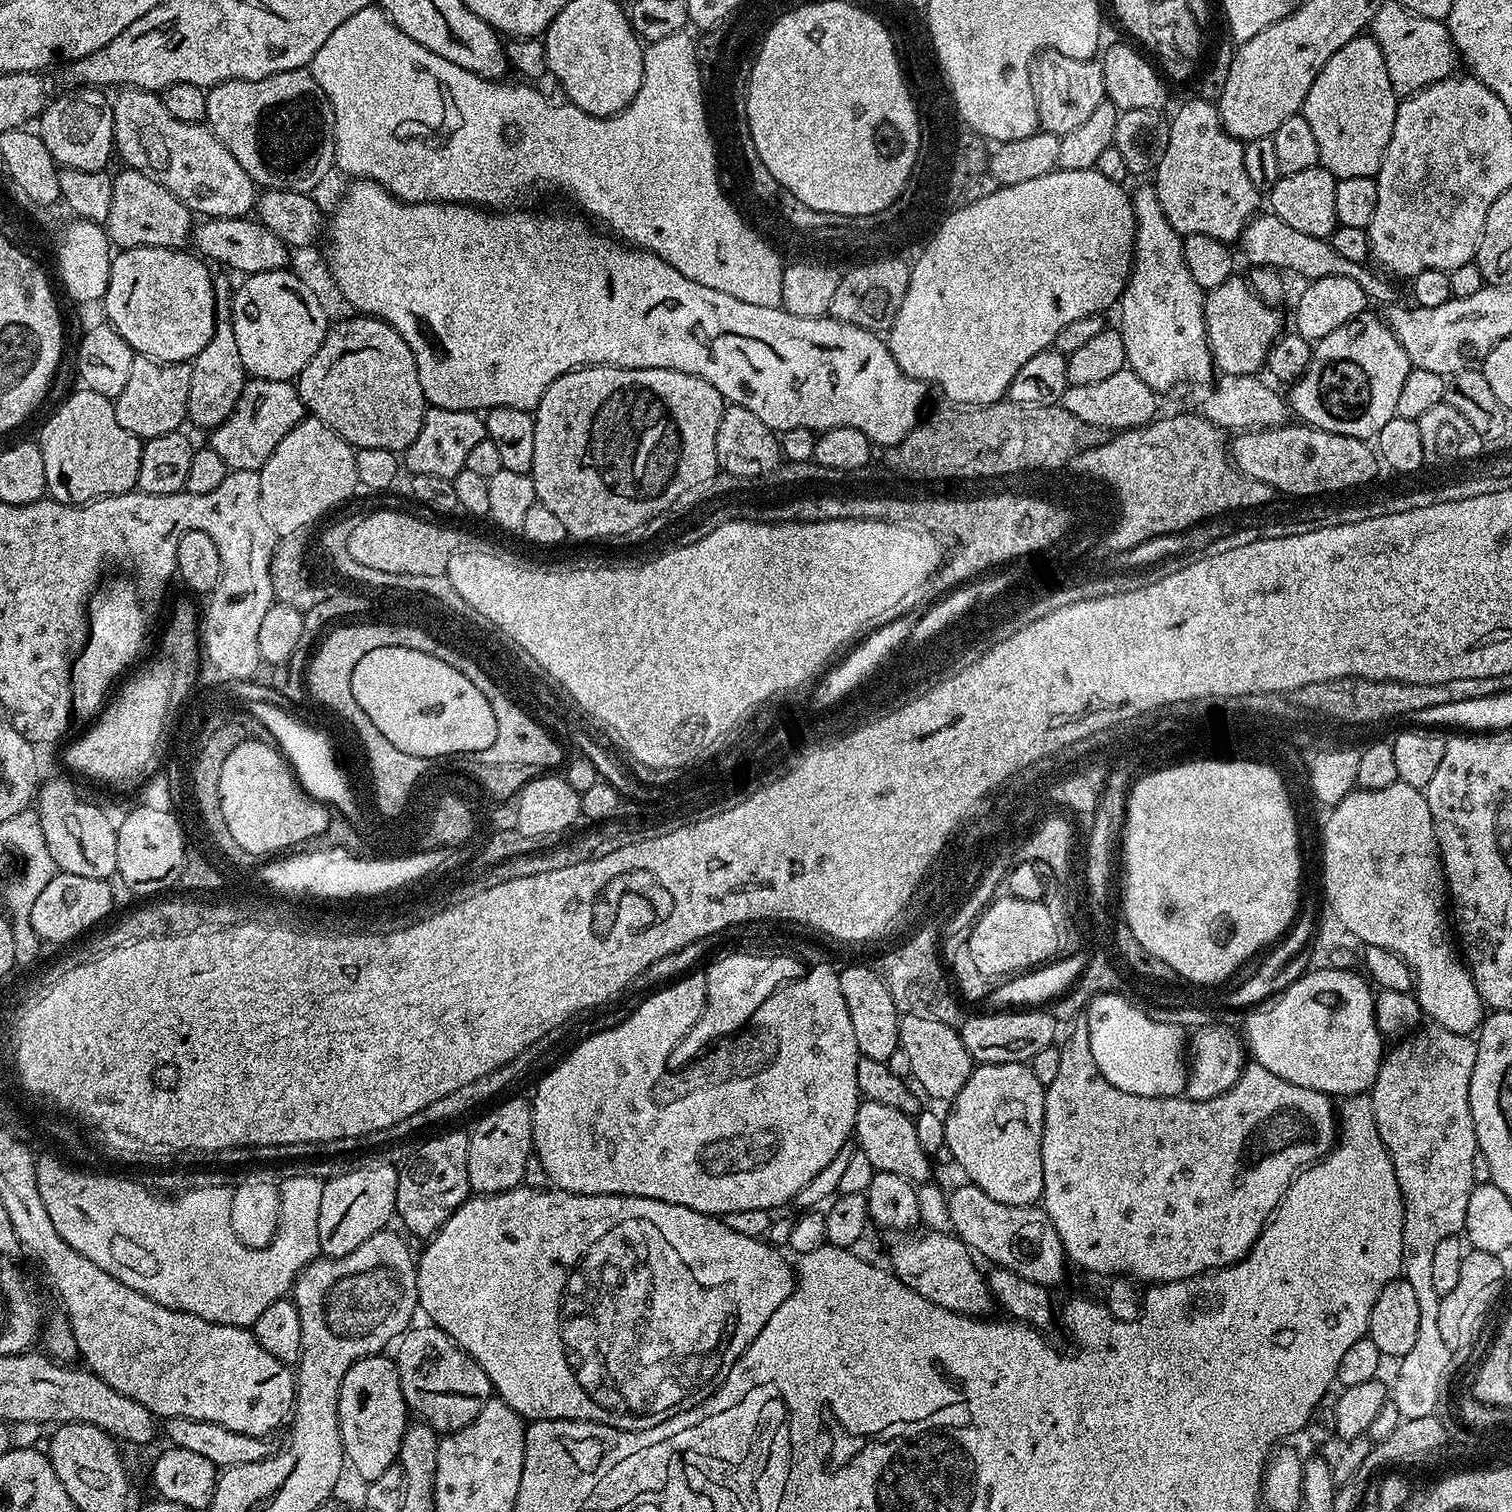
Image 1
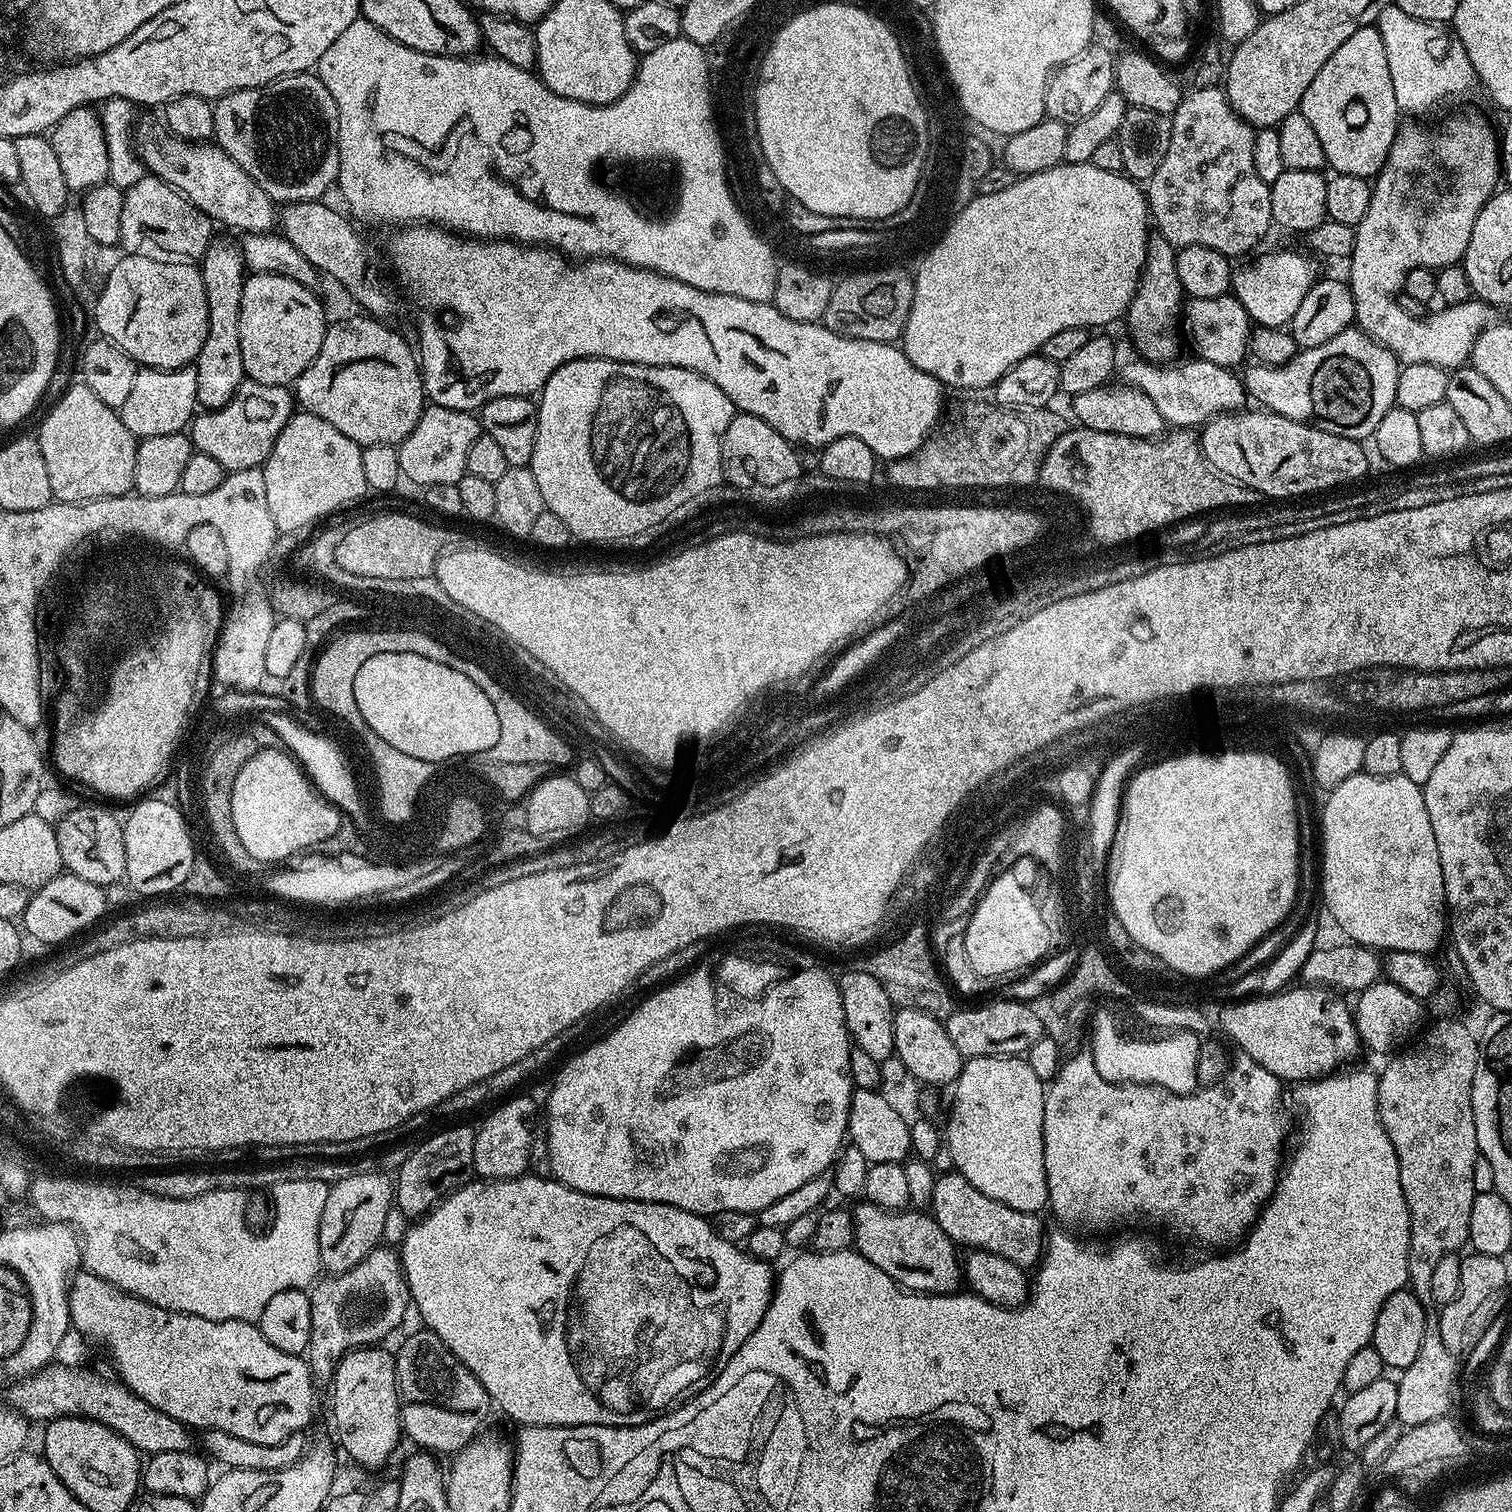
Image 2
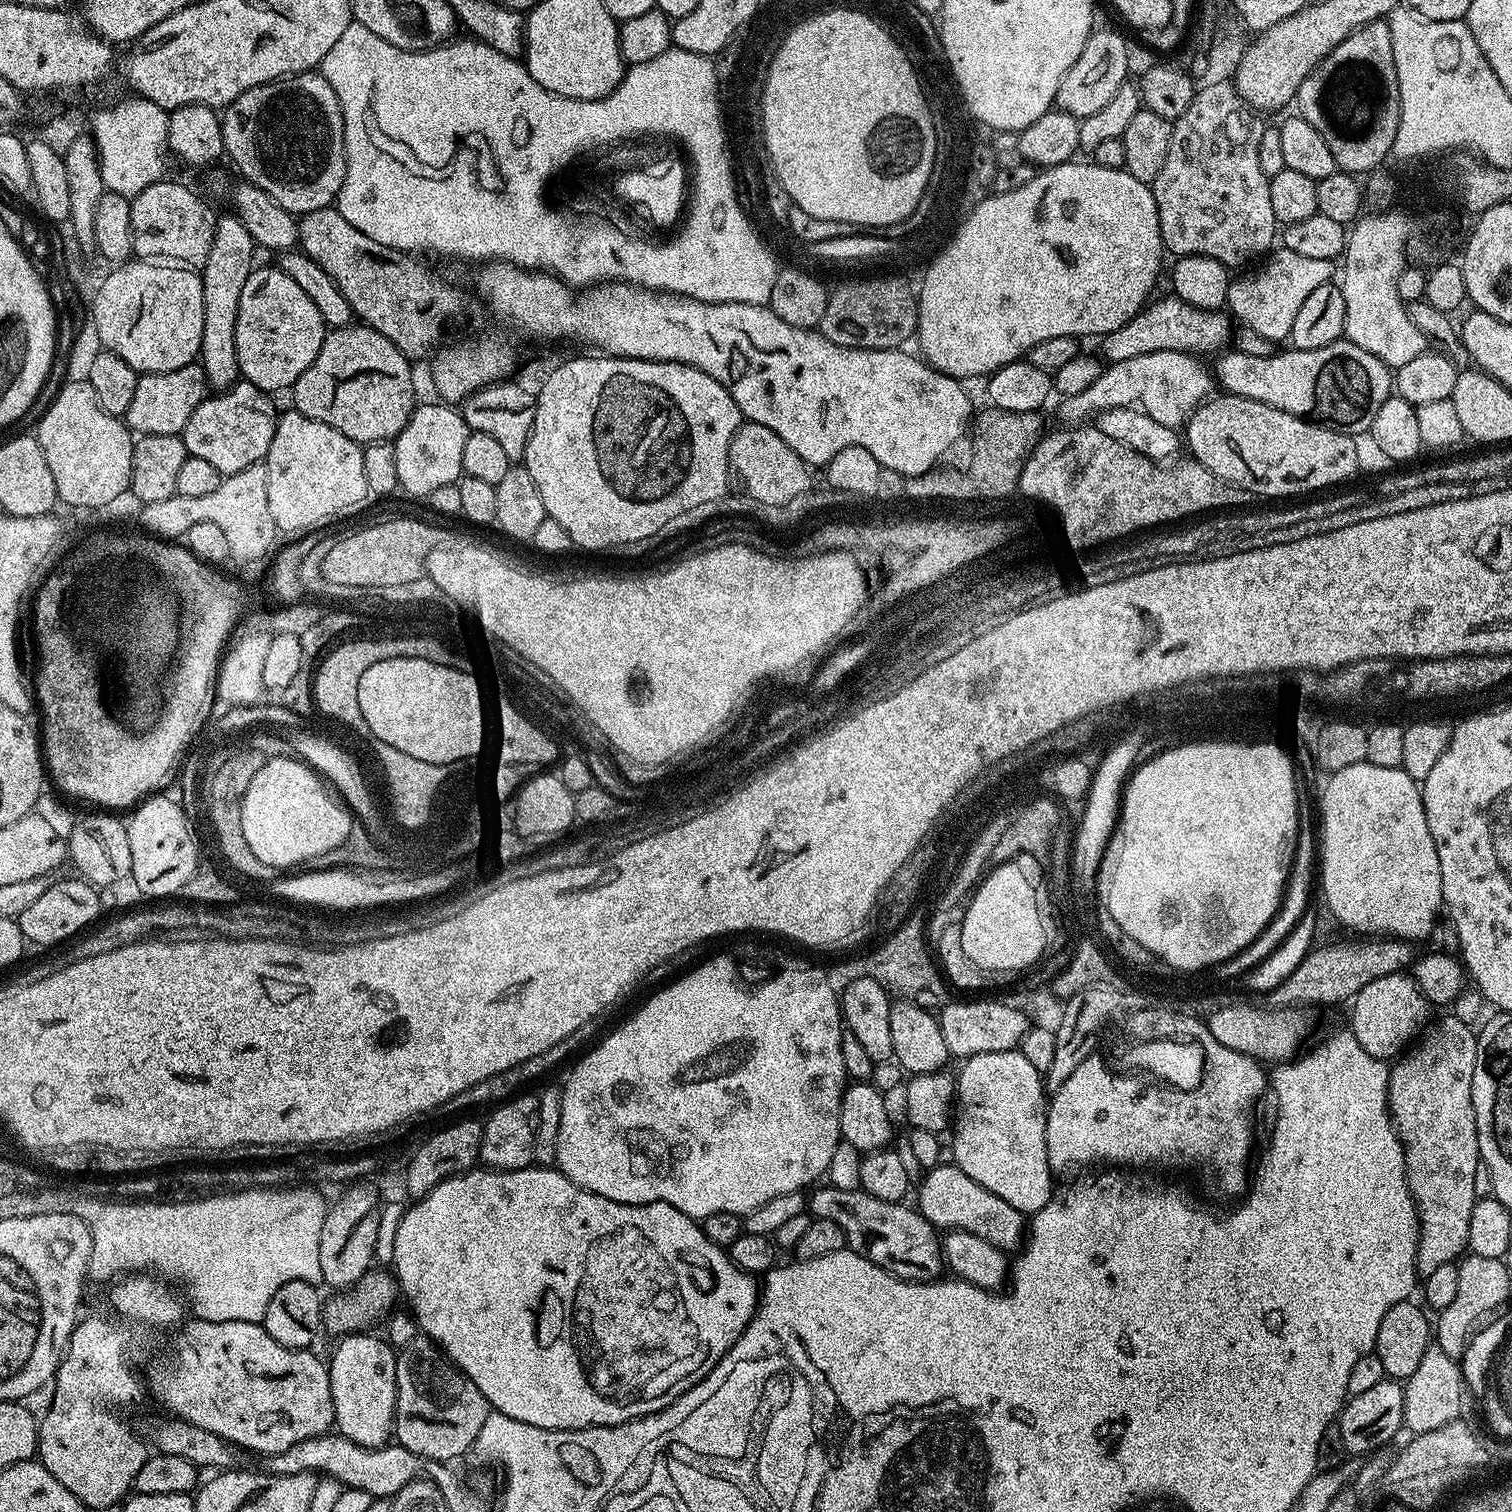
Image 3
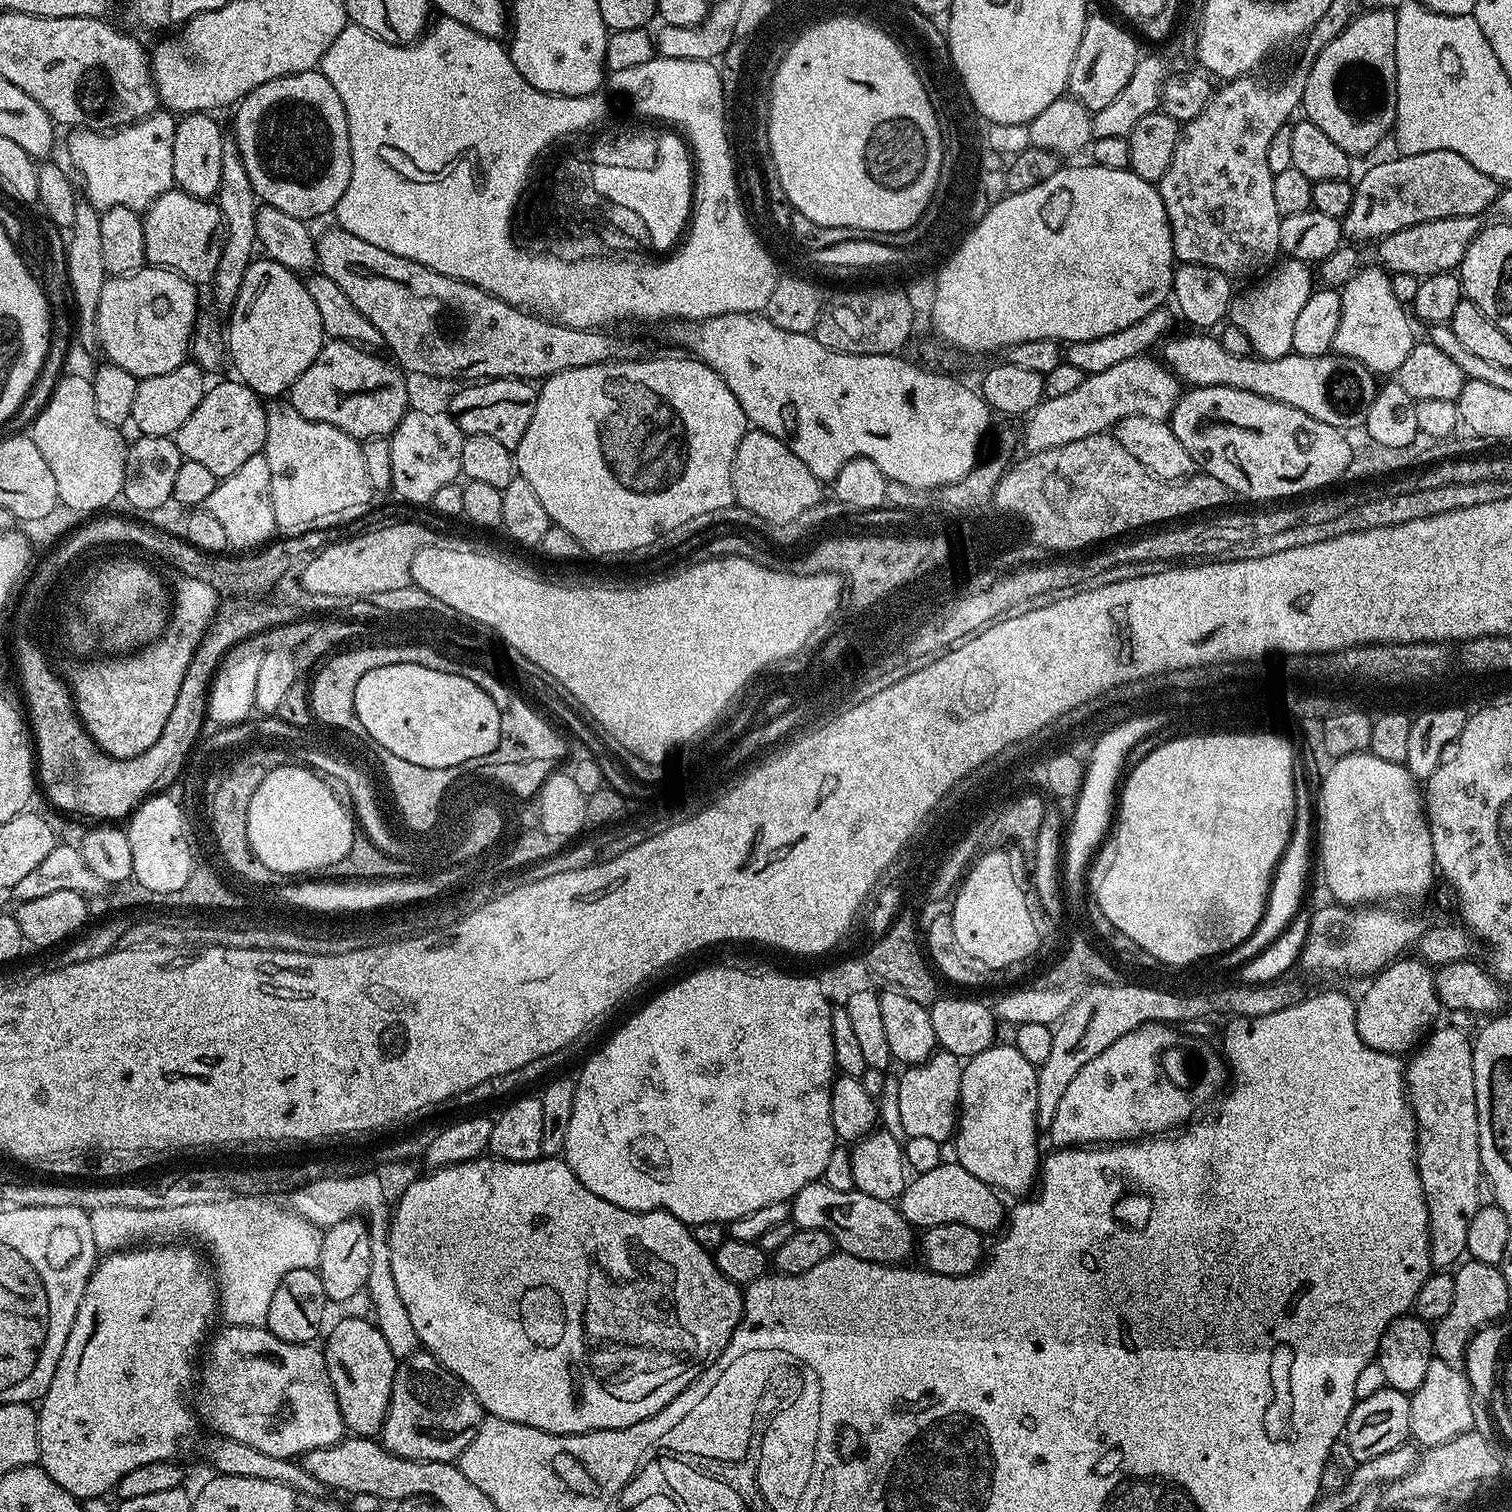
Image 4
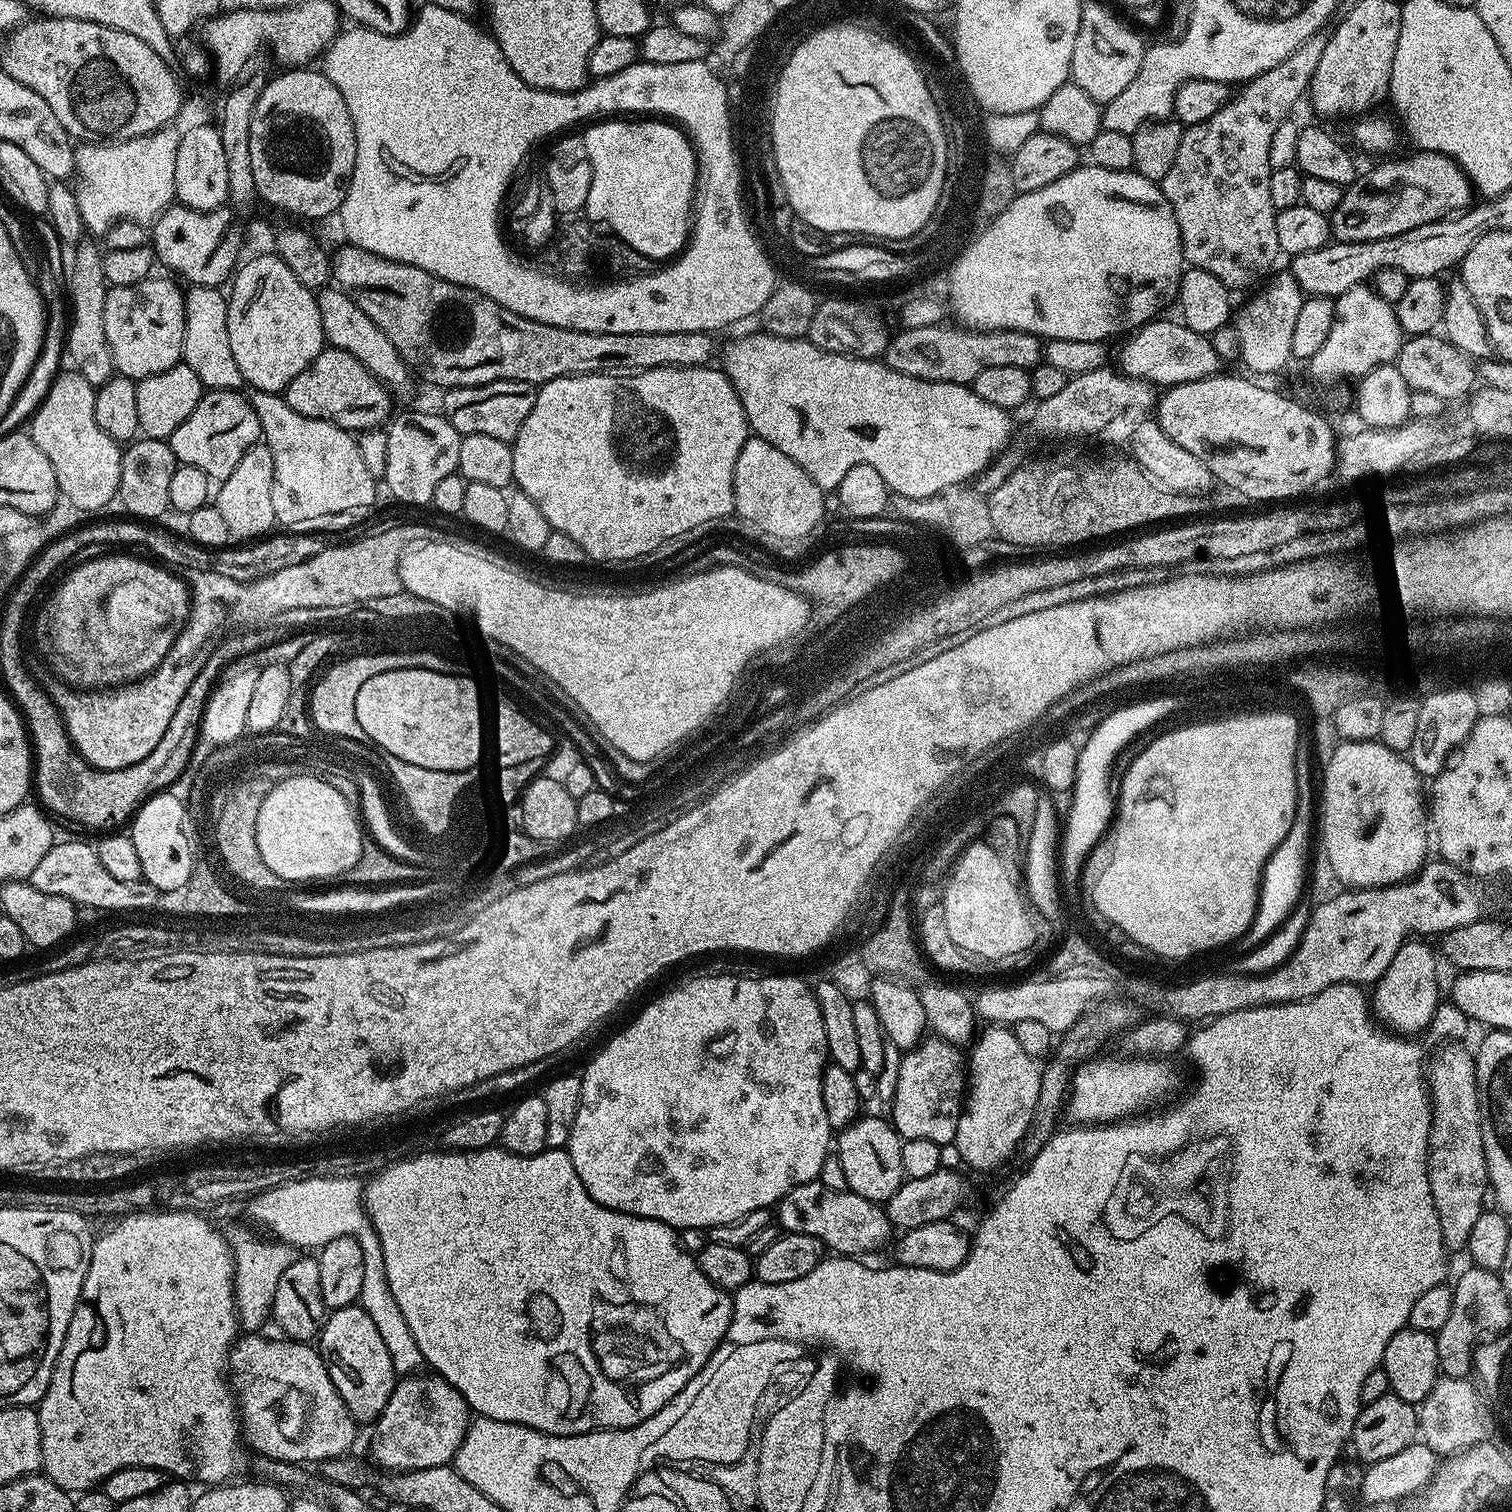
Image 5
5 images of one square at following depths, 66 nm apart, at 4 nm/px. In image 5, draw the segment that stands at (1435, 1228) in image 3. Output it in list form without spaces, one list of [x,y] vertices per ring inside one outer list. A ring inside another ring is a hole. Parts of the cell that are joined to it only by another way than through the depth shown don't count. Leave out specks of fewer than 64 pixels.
[[[1448,1042],[1445,1048],[1440,1048],[1436,1052],[1436,1057],[1431,1057],[1430,1063],[1426,1068],[1426,1079],[1428,1081],[1428,1090],[1432,1098],[1432,1129],[1430,1130],[1430,1138],[1428,1139],[1428,1177],[1430,1178],[1430,1190],[1434,1194],[1434,1202],[1438,1210],[1438,1222],[1442,1226],[1442,1238],[1444,1245],[1450,1250],[1456,1248],[1463,1249],[1467,1245],[1470,1238],[1470,1230],[1474,1230],[1474,1222],[1478,1222],[1480,1213],[1485,1211],[1484,1195],[1487,1197],[1490,1192],[1488,1182],[1488,1163],[1486,1162],[1486,1154],[1484,1153],[1484,1143],[1482,1142],[1482,1122],[1480,1121],[1480,1091],[1476,1085],[1476,1061],[1471,1051],[1467,1052],[1462,1045],[1456,1044],[1460,1042]]]

